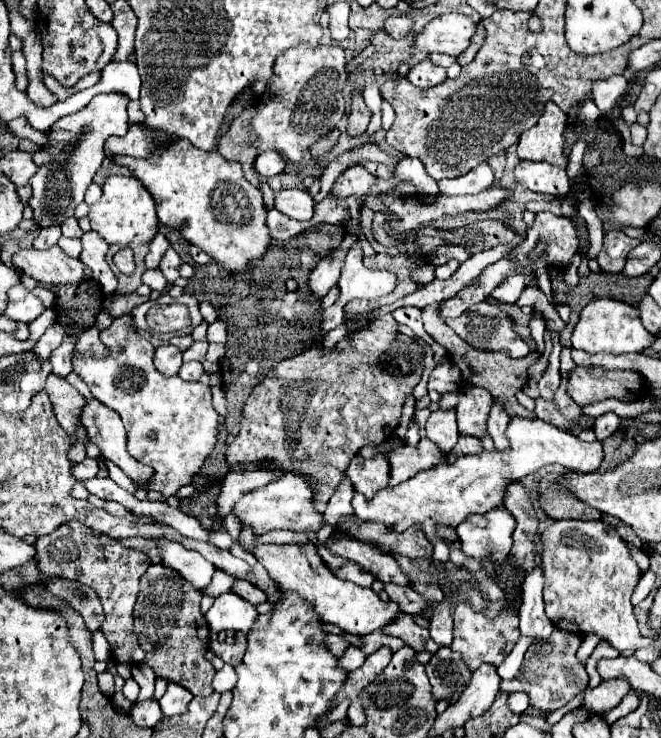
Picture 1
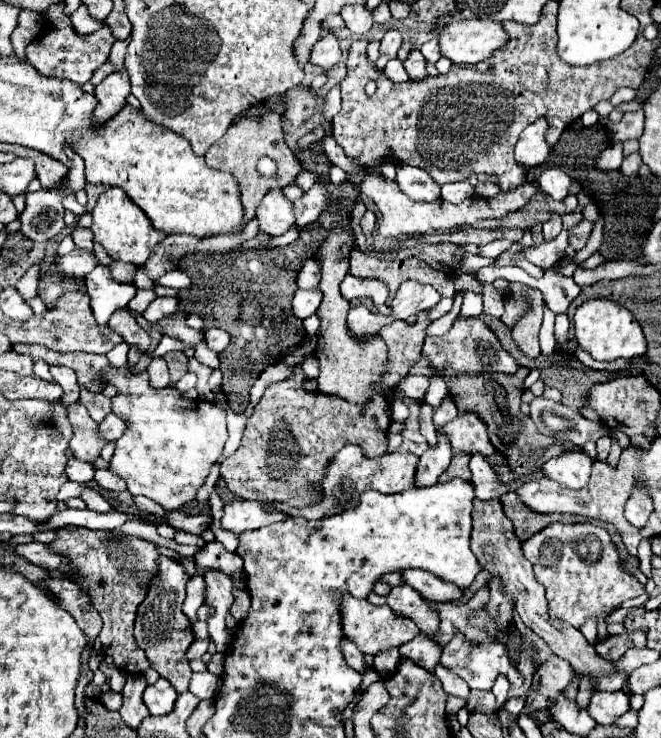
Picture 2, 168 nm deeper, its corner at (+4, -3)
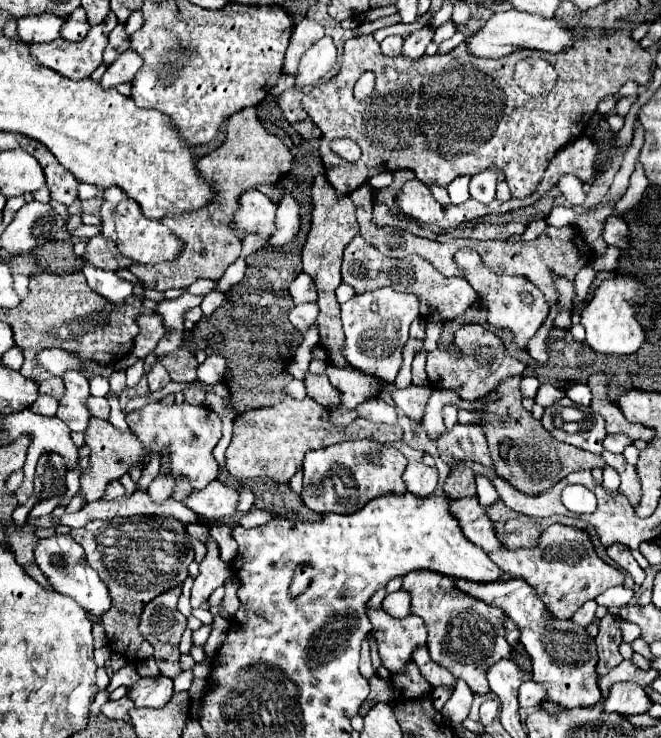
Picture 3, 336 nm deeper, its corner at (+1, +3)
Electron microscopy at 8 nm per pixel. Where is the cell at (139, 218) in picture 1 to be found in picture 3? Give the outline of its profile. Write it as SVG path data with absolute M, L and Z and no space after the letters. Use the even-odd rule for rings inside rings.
M110 188L104 192L104 202L100 208L102 218L102 236L112 240L122 256L128 256L134 262L142 264L158 264L164 260L174 260L182 250L182 242L174 236L174 232L162 222L148 220L138 208L136 200L130 200L126 192L120 188Z

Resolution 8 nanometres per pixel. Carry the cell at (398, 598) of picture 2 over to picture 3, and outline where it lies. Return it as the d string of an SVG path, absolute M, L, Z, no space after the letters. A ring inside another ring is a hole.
M406 590L392 592L384 598L382 608L394 618L406 618L410 614L410 594Z

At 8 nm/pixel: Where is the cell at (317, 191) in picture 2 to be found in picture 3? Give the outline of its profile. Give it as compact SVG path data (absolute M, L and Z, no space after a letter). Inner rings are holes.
M294 196L282 198L282 204L276 212L276 232L270 238L270 246L284 246L288 244L300 228L300 204Z

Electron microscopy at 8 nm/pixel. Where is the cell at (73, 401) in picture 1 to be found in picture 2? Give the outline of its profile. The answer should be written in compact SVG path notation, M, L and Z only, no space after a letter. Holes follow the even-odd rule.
M75 404L69 406L69 422L73 426L73 438L69 442L73 456L93 464L95 458L99 458L103 446L107 444L107 440L101 436L97 422L93 422L85 410L83 404Z

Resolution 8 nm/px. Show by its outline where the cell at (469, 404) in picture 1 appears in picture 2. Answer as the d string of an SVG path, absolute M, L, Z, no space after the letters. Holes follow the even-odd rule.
M475 414L457 416L453 422L445 426L435 426L435 430L437 434L449 436L453 454L459 454L459 452L467 452L467 454L479 452L483 456L495 454L495 448L487 438L487 426L483 426L483 422L479 422Z

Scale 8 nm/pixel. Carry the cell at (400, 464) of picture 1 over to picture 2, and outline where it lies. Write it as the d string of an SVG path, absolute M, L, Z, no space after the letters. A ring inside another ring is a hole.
M347 444L331 458L323 478L317 484L319 484L319 490L323 490L323 498L333 496L341 504L341 508L347 510L347 508L355 508L359 504L359 496L367 490L377 490L381 494L397 494L413 488L417 460L419 458L409 452L403 452L403 454L391 452L379 458L367 458L359 446Z

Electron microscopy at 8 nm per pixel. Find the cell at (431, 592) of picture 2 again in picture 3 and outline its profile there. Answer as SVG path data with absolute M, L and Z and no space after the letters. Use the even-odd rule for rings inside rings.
M514 578L508 582L494 584L470 584L468 580L454 580L462 592L470 592L484 600L490 606L498 606L512 618L520 630L520 642L524 644L530 660L532 660L532 680L546 688L548 700L560 704L566 710L594 706L602 700L598 680L596 680L596 644L586 634L582 626L576 626L572 620L548 620L544 616L544 604L538 598L536 590L524 582L522 578Z

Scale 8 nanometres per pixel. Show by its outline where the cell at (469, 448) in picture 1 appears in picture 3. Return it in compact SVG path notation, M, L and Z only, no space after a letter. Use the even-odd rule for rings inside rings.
M452 464L450 474L444 482L444 492L450 498L464 498L464 496L474 496L476 494L476 484L474 484L474 472L464 464Z

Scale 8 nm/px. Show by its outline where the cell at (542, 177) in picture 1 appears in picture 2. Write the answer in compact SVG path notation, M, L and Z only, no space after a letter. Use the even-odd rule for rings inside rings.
M547 168L539 176L537 182L539 182L539 188L543 194L547 194L559 202L569 194L569 186L571 186L571 178L559 168Z

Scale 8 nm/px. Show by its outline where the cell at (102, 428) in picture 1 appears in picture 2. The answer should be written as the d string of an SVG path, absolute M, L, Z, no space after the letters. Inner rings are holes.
M107 414L105 416L105 420L99 424L99 430L101 430L101 434L109 440L109 442L113 442L113 440L117 440L123 432L125 432L125 420L121 418L121 416L117 416L117 414Z

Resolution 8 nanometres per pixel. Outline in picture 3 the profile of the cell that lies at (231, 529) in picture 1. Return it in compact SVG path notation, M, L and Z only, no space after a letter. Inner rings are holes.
M204 523L191 524L186 527L186 531L193 537L197 538L203 544L206 544L206 538L209 534L209 526Z

